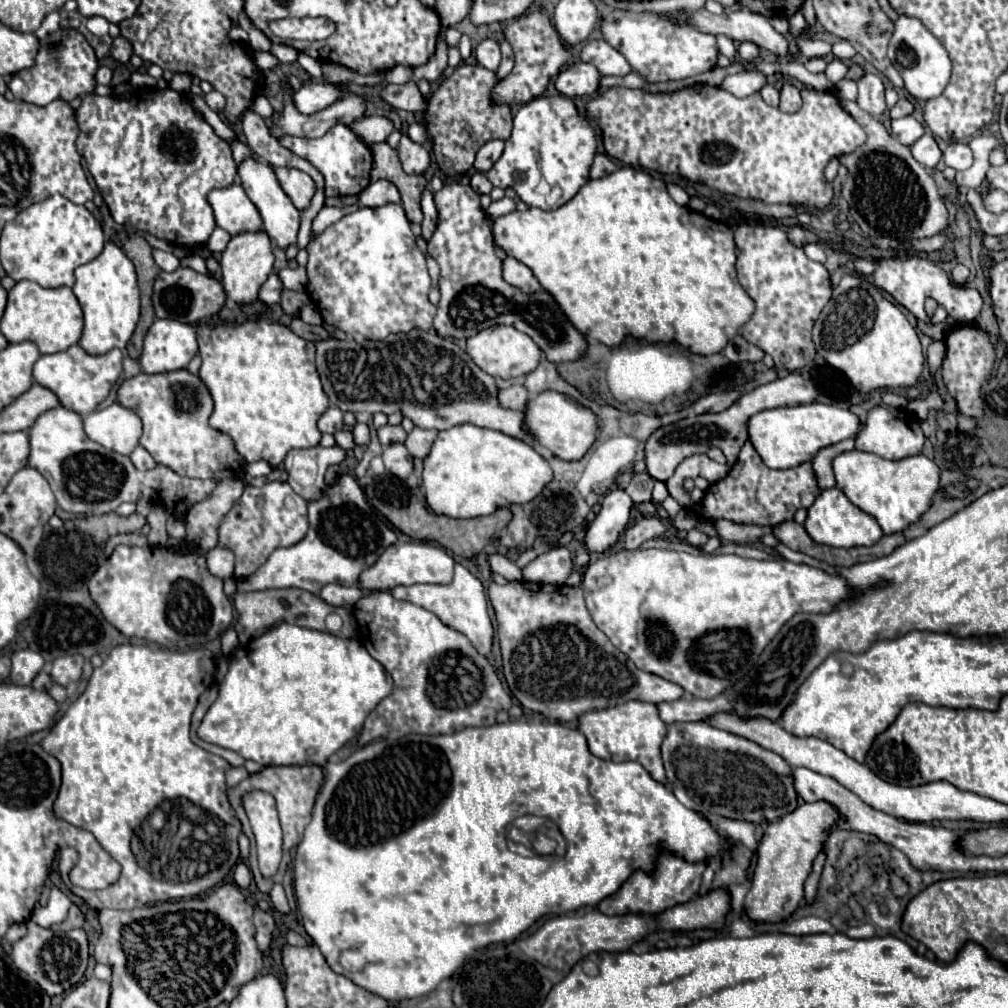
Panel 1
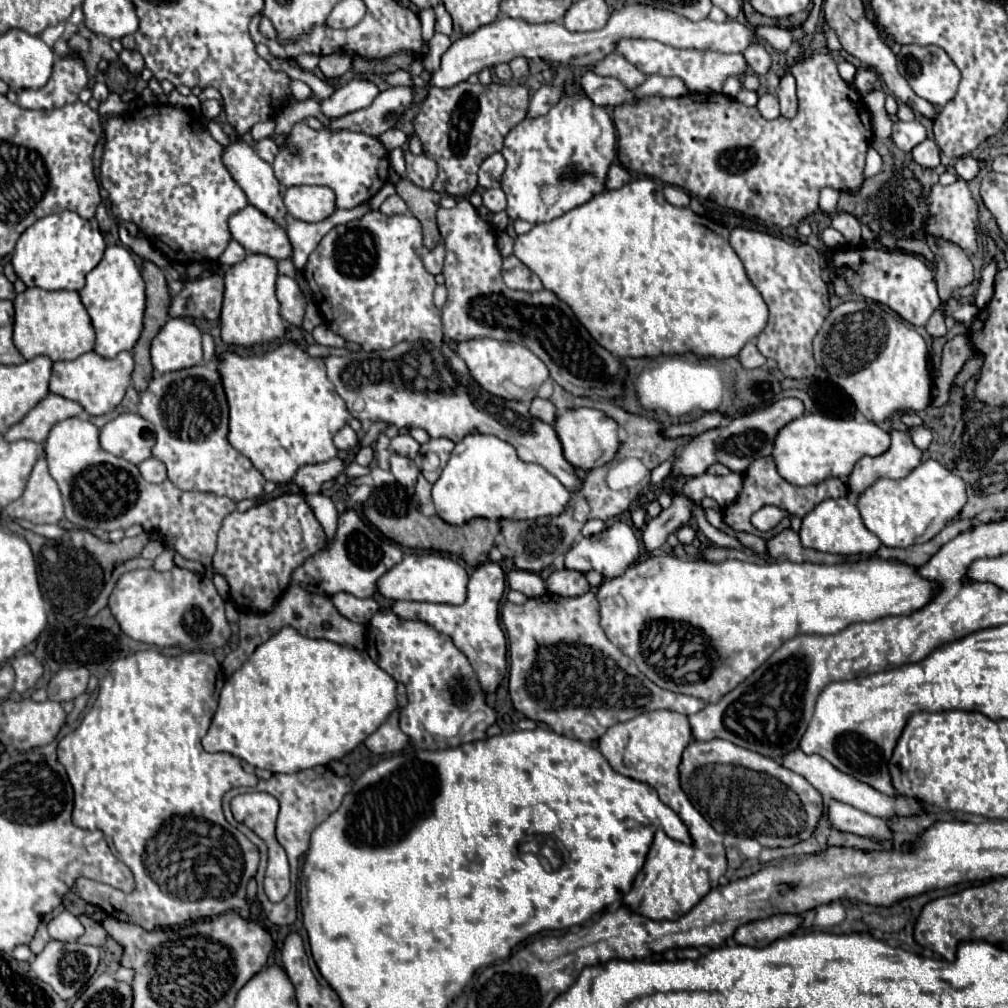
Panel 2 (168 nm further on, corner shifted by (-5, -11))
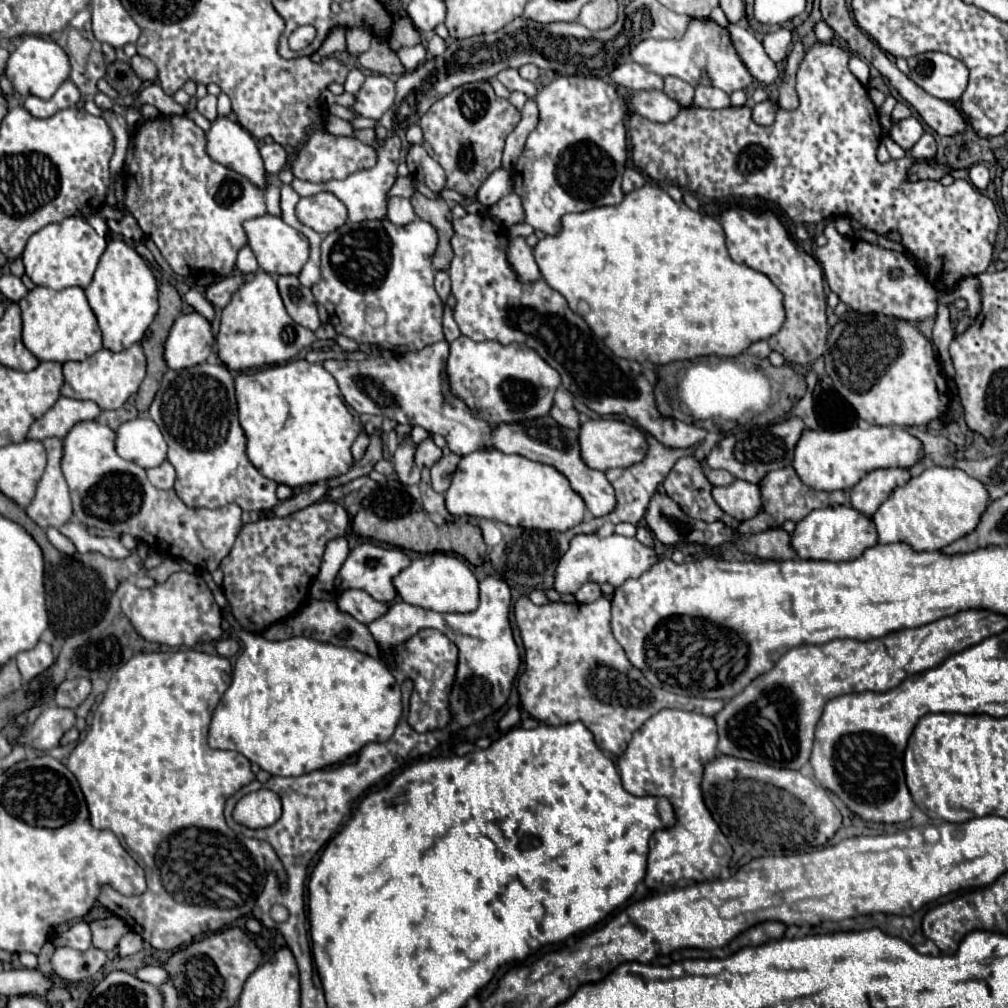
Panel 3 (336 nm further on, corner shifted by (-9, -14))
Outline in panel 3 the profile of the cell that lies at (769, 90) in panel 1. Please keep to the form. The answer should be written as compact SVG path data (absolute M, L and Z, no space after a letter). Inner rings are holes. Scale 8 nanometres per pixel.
M767 100L767 102L761 102L753 108L753 122L759 124L759 126L771 126L771 122L775 120L775 106Z

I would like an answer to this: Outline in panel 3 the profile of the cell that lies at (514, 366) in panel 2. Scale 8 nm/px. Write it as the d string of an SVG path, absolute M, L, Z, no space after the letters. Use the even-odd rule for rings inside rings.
M459 336L451 342L451 354L447 358L449 390L455 398L463 400L489 426L519 424L525 420L547 416L553 406L555 390L561 386L561 376L551 368L533 348L511 342L507 346L485 340L475 342L467 336Z

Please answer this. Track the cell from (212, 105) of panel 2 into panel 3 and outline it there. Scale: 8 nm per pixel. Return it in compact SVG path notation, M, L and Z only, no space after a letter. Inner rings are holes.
M207 94L203 98L197 98L197 112L203 114L207 120L215 120L217 118L217 98Z

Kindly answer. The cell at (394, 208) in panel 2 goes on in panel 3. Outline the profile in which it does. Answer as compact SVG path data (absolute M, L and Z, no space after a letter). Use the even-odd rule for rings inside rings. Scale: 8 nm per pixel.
M393 196L389 198L389 212L387 212L387 218L397 224L397 226L405 226L409 224L411 220L415 220L415 210L411 206L411 202L407 198L399 198L399 196Z

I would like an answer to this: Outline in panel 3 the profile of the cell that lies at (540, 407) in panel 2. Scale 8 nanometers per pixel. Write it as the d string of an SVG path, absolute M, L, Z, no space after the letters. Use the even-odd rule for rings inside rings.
M553 406L551 416L553 416L561 426L567 426L567 428L571 428L571 430L579 430L579 426L581 426L581 422L579 422L579 412L577 412L577 410L567 410L567 412L563 412L563 410L559 410L557 406Z

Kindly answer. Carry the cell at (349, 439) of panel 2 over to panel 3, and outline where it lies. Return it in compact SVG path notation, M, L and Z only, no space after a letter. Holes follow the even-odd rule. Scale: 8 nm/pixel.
M363 432L363 434L359 434L359 438L355 440L355 444L353 444L353 448L351 448L355 462L359 462L359 460L363 458L367 446L369 446L369 436L367 436L367 432Z

